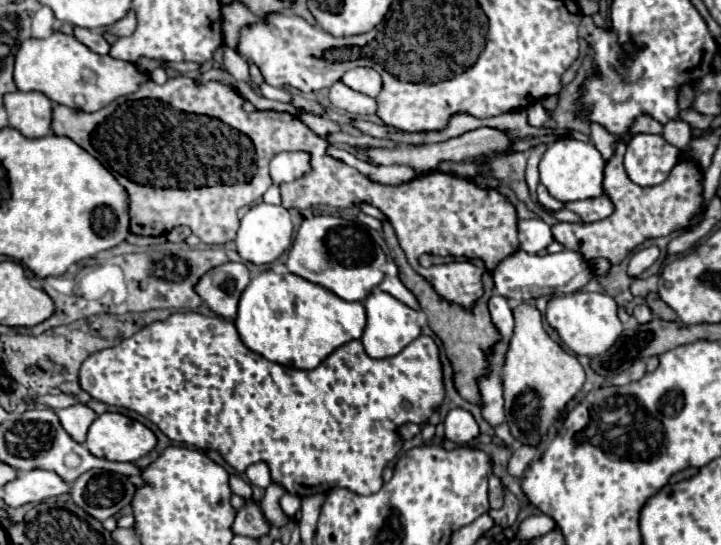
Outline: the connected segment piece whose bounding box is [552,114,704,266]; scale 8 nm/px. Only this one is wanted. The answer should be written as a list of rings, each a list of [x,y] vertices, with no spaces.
[[[646,114],[638,116],[634,120],[632,128],[628,130],[628,134],[624,134],[624,138],[618,142],[614,156],[606,162],[604,192],[612,198],[614,212],[608,218],[604,218],[600,222],[592,222],[592,224],[558,222],[552,226],[554,240],[560,242],[566,250],[578,252],[584,260],[592,260],[592,258],[602,256],[616,266],[644,240],[662,238],[662,236],[668,236],[676,230],[692,228],[692,226],[700,224],[700,220],[702,220],[702,212],[704,212],[702,172],[694,160],[680,158],[680,162],[676,162],[676,166],[672,168],[670,176],[658,186],[642,188],[628,178],[622,160],[624,160],[626,144],[632,140],[634,134],[662,134],[662,124],[656,122],[652,116],[646,116]]]

